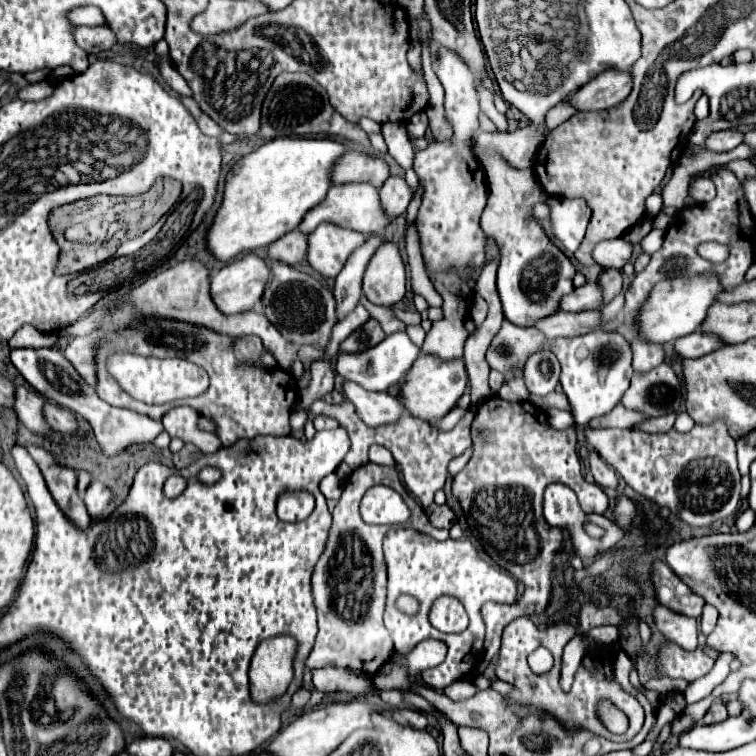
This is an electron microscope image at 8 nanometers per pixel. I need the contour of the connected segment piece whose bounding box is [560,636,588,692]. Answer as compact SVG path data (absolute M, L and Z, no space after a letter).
M578 636L578 638L572 638L566 644L562 655L563 668L560 676L560 682L563 684L562 688L564 692L568 692L568 690L571 689L574 674L576 674L582 658L584 658L584 654L586 654L586 648L588 648L588 644L586 644L586 640L580 638L580 636Z

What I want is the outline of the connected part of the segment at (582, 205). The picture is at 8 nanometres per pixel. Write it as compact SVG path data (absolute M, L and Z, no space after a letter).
M548 196L548 204L552 210L552 230L556 238L568 252L576 252L586 234L586 224L590 218L590 208L586 200L566 200Z

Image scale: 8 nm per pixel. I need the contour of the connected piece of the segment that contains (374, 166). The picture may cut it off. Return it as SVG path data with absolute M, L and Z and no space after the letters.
M348 150L340 162L336 162L336 170L332 170L332 184L348 184L348 182L368 182L380 188L390 176L388 164L376 156L366 152Z

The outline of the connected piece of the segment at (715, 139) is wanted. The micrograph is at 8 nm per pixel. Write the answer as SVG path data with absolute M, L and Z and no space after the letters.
M724 130L724 132L710 134L704 142L704 148L712 150L712 152L728 152L728 150L736 148L740 142L742 142L742 132Z

